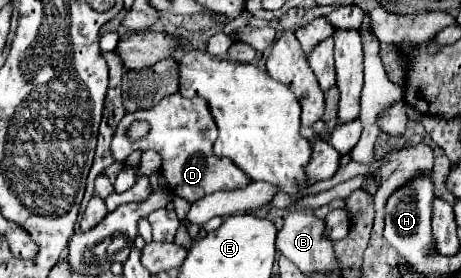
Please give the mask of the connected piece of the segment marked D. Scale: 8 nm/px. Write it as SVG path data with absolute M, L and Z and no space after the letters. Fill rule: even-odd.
M174 93L174 95L166 95L152 109L126 113L122 121L118 123L110 149L118 163L122 163L136 149L158 151L162 155L162 173L168 181L170 191L194 203L200 197L216 193L216 191L234 191L234 189L244 189L250 185L250 177L246 177L246 173L242 173L242 169L238 169L228 157L214 155L212 143L216 141L216 137L218 137L218 127L214 123L214 117L210 113L206 99L204 97L188 99L188 97L182 97L180 93ZM134 121L146 121L150 125L148 135L138 141L132 141L128 137L128 127Z

